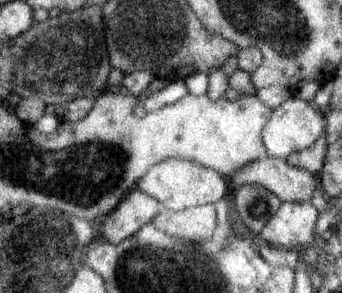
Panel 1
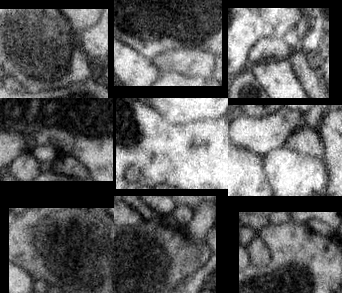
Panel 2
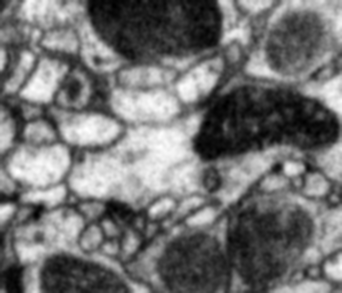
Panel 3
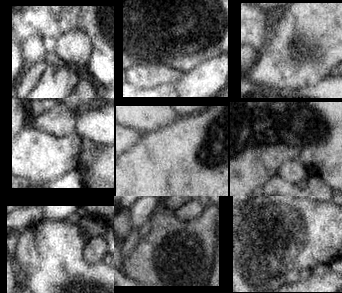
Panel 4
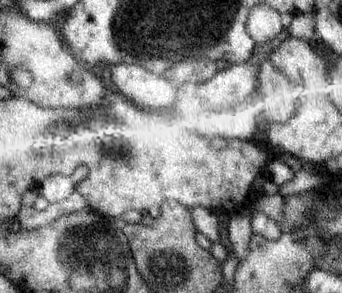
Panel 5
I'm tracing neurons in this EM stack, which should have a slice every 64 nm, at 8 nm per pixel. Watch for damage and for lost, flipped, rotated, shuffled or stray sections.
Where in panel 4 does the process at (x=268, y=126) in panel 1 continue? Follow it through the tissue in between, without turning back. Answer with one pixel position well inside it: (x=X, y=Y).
(x=35, y=154)

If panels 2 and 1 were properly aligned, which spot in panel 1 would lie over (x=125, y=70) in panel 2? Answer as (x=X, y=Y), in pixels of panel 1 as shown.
(x=131, y=209)

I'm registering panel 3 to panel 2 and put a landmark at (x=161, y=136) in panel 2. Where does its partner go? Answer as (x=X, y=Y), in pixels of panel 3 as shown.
(x=182, y=142)

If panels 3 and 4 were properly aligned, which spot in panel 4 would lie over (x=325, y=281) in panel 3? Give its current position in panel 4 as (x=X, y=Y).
(x=330, y=280)

